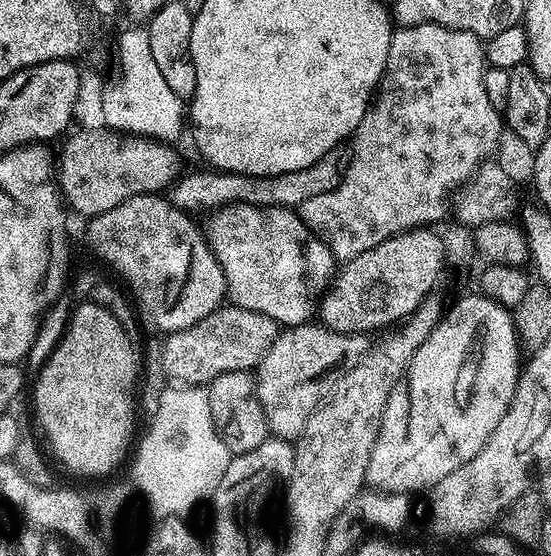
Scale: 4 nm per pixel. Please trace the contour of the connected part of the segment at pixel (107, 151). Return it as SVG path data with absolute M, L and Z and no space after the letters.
M106 127L103 129L86 129L65 138L66 143L56 161L56 183L65 202L78 213L89 219L104 211L119 206L132 195L161 192L164 183L163 175L170 174L175 165L176 157L171 146L159 141L151 141L137 135L121 134Z

